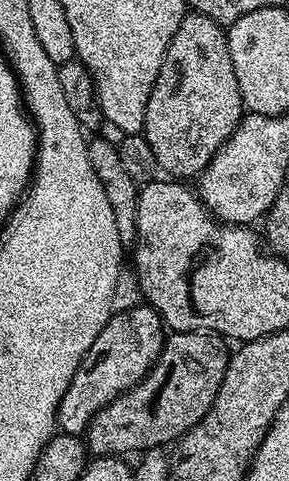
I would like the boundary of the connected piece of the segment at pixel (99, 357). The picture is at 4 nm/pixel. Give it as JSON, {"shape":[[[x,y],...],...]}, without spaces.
{"shape":[[[140,305],[116,310],[105,329],[97,333],[97,341],[89,345],[77,373],[73,373],[73,381],[69,381],[69,389],[65,389],[65,397],[61,397],[59,408],[55,410],[58,430],[65,435],[82,436],[102,407],[147,376],[161,353],[164,338],[165,324],[152,307]]]}

